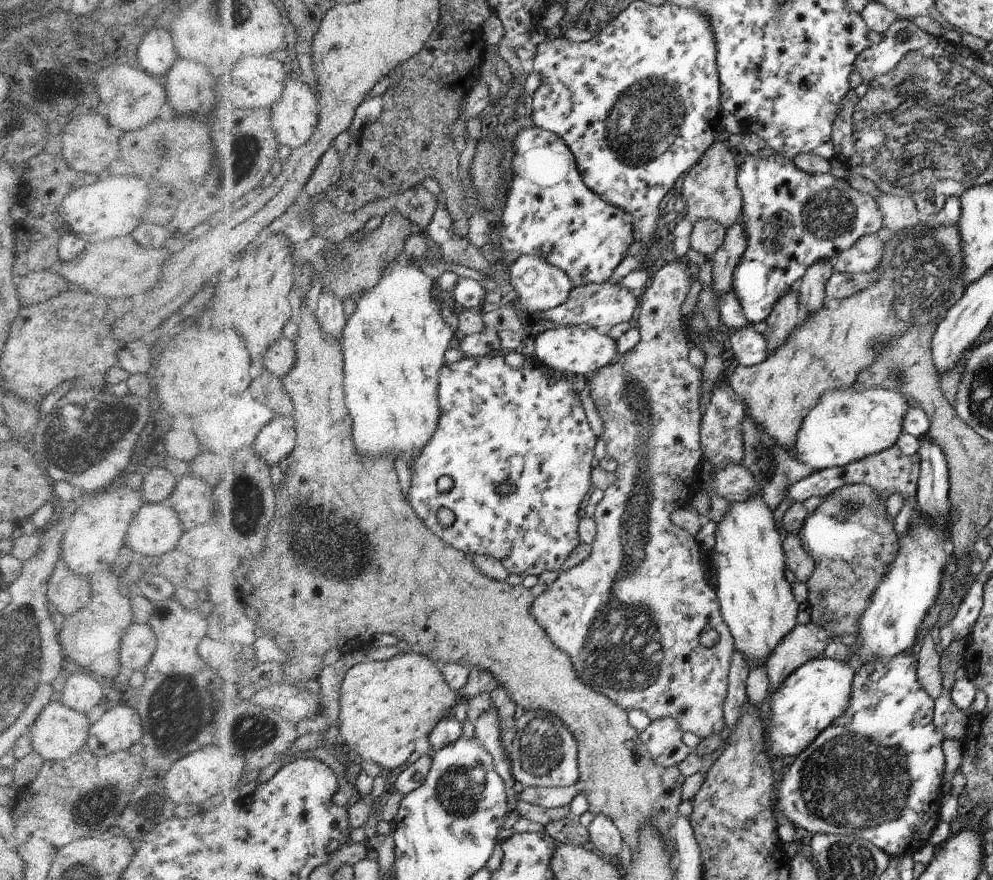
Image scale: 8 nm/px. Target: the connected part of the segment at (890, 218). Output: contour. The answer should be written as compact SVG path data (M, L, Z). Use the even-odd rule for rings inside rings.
M882 194L878 199L876 198L876 201L884 216L885 226L894 233L921 224L918 207L910 197Z

